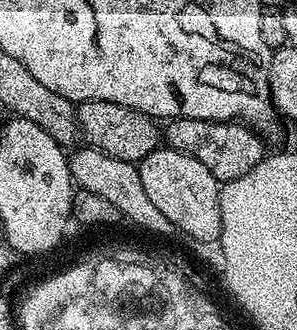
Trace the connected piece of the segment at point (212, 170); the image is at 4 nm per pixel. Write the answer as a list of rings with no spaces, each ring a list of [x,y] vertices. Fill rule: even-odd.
[[[174,118],[167,124],[170,125],[164,128],[165,147],[180,154],[188,154],[196,158],[196,162],[204,162],[204,166],[208,166],[208,174],[215,176],[219,182],[235,180],[248,174],[263,158],[263,137],[241,122]]]

